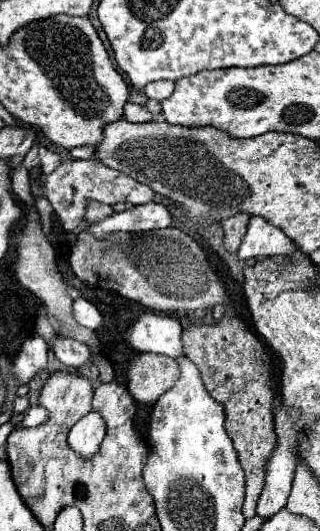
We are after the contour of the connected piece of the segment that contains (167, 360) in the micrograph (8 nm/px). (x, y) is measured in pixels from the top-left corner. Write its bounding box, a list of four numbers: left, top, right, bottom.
[127,353,179,403]

